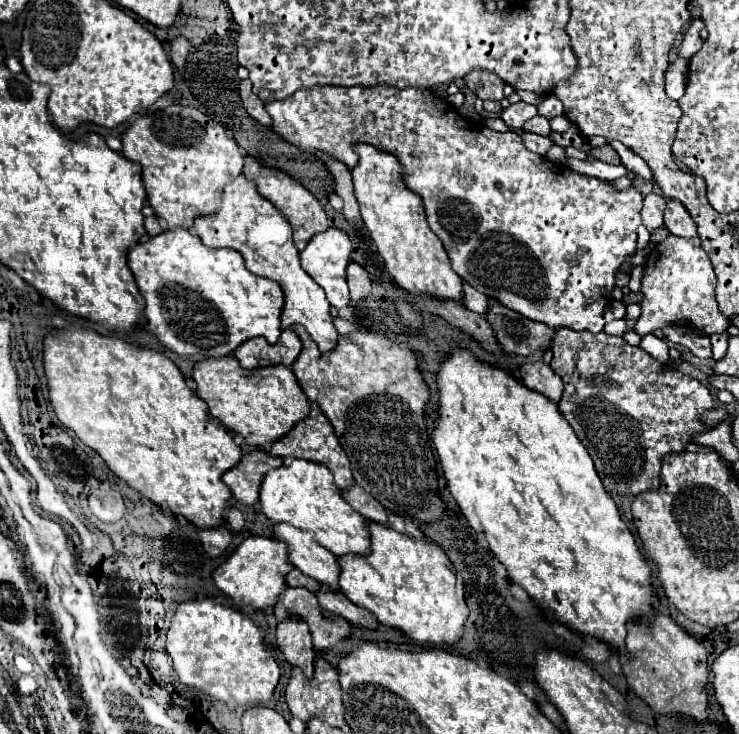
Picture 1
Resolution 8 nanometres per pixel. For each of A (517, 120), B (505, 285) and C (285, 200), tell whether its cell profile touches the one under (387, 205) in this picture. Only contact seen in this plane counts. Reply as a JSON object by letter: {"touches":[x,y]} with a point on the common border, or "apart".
{"A":"apart","B":{"touches":[411,191]},"C":"apart"}

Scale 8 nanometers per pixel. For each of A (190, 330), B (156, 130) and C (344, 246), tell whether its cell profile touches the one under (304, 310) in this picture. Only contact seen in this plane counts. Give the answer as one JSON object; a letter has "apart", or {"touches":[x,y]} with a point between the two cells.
{"A":{"touches":[248,270]},"B":{"touches":[220,202]},"C":{"touches":[314,279]}}

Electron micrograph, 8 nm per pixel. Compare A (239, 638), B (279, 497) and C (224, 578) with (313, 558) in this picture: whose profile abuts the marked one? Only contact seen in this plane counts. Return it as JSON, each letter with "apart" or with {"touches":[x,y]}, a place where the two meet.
{"A":"apart","B":{"touches":[311,533]},"C":{"touches":[286,549]}}

